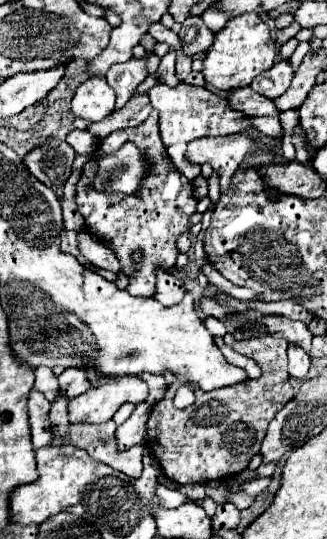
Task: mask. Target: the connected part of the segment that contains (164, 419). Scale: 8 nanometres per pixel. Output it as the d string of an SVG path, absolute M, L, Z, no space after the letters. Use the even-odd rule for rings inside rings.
M274 334L248 338L234 342L232 348L258 362L262 368L262 376L258 380L246 380L236 386L202 392L196 384L176 378L168 386L166 396L152 406L146 422L146 446L158 458L166 478L176 484L204 484L208 480L222 480L228 474L244 470L248 460L258 454L268 422L278 410L282 410L284 404L288 404L288 400L294 398L286 370L288 342L282 336ZM182 384L194 390L196 402L184 410L178 410L174 408L172 398Z

